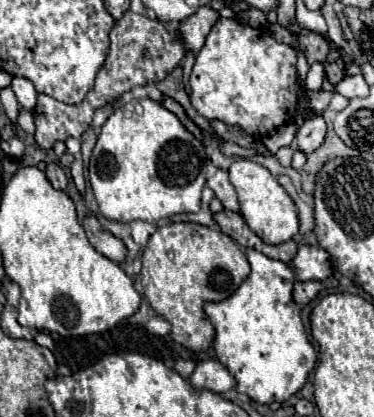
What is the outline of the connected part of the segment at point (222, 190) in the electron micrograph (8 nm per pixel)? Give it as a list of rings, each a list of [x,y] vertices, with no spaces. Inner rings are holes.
[[[216,170],[216,174],[212,178],[208,178],[208,186],[214,190],[216,198],[224,204],[226,210],[232,210],[232,212],[238,212],[240,214],[238,196],[236,196],[236,190],[234,190],[232,182],[228,180],[228,172]]]

